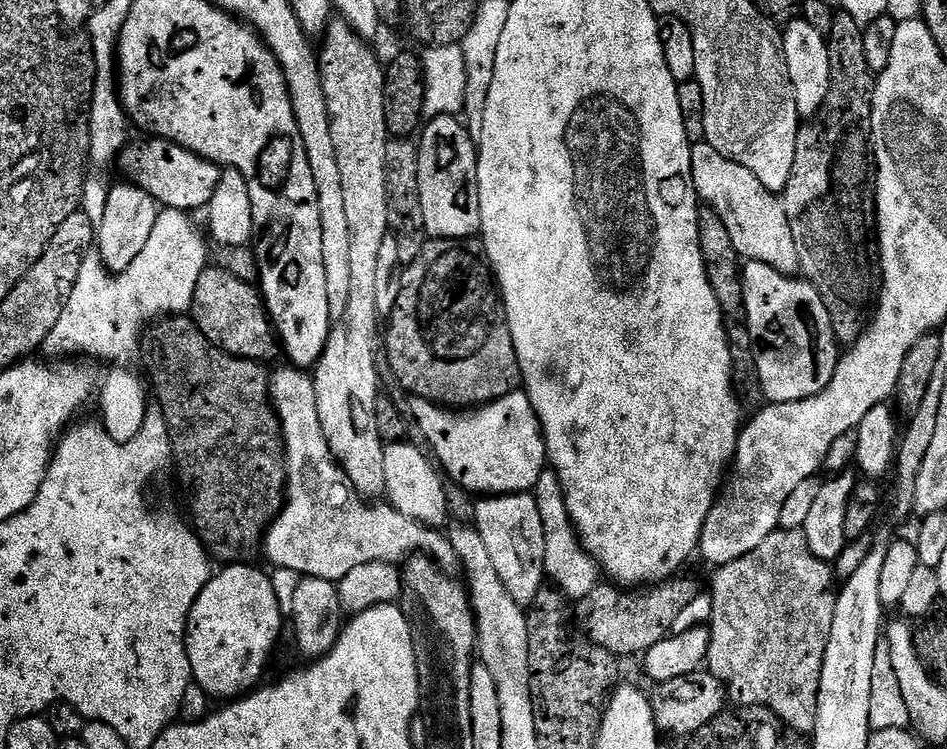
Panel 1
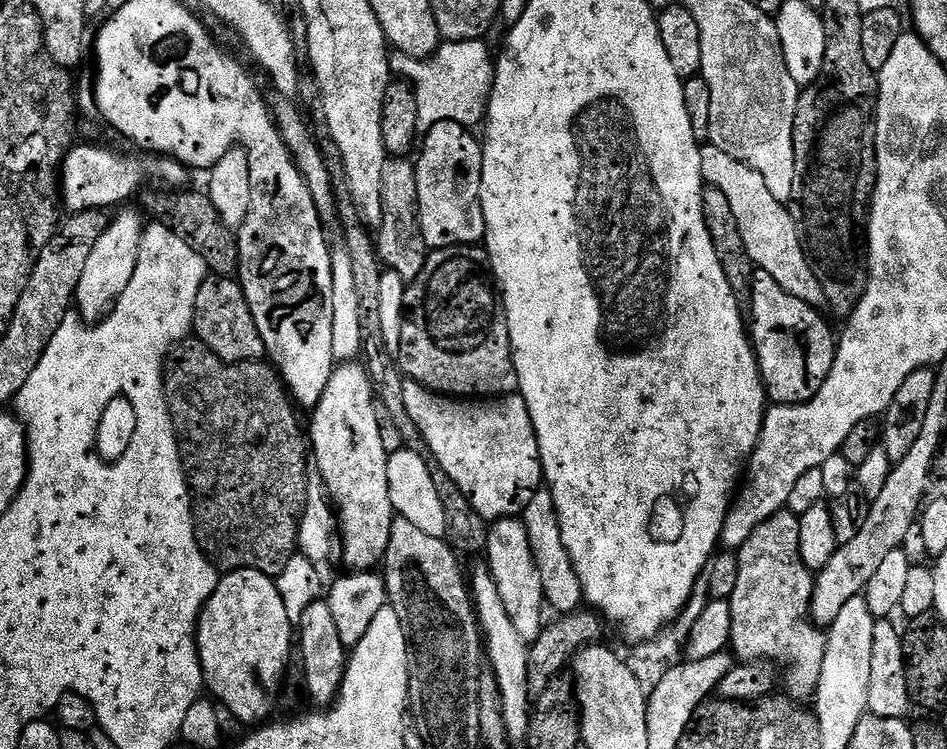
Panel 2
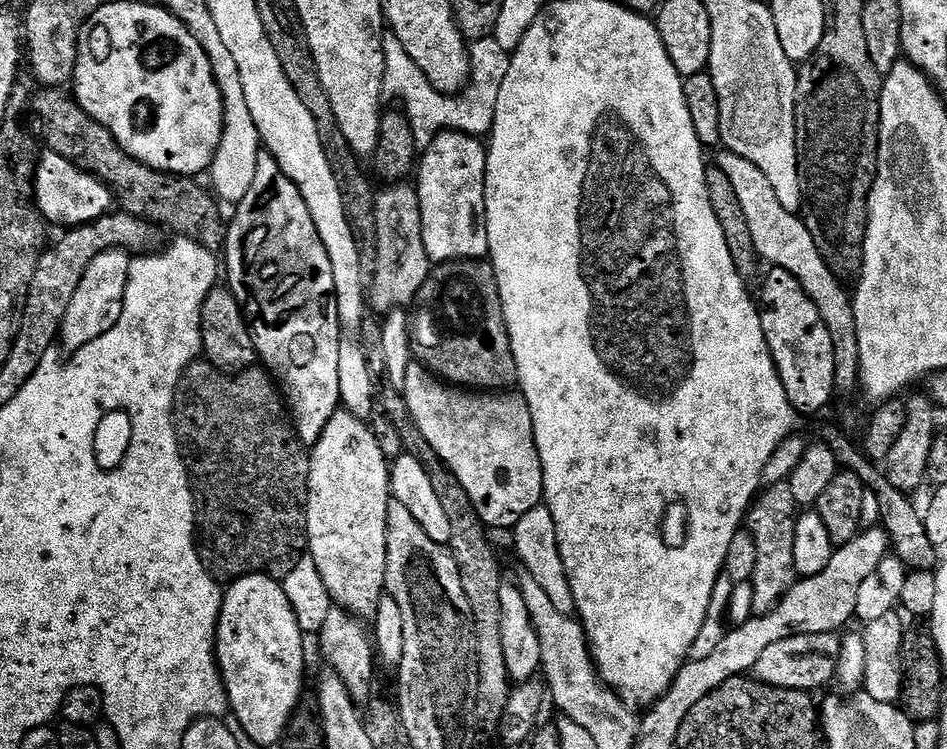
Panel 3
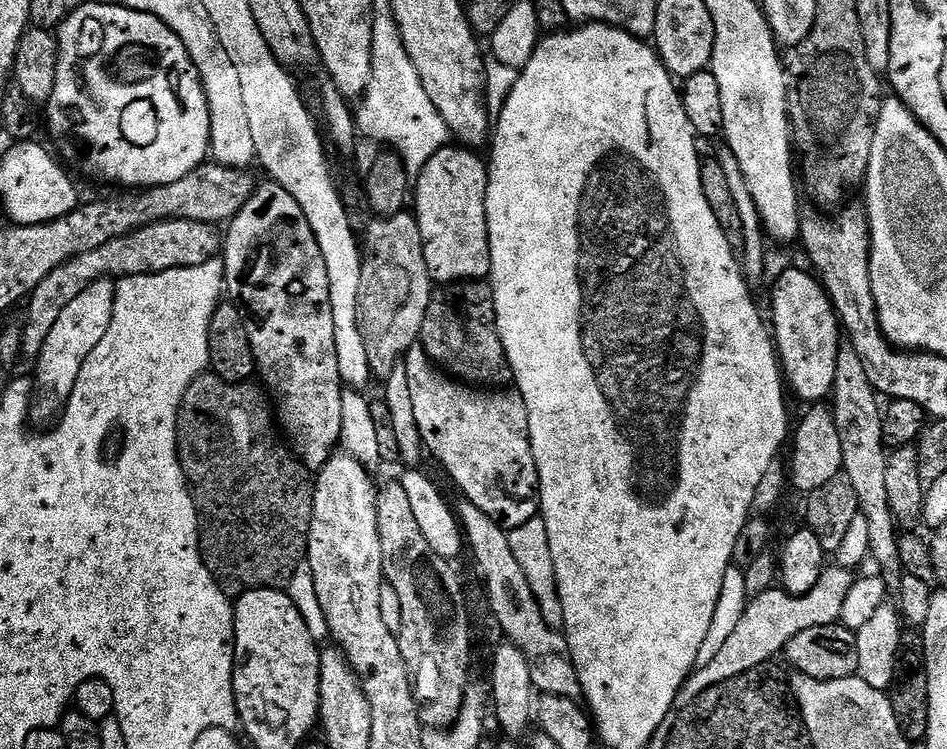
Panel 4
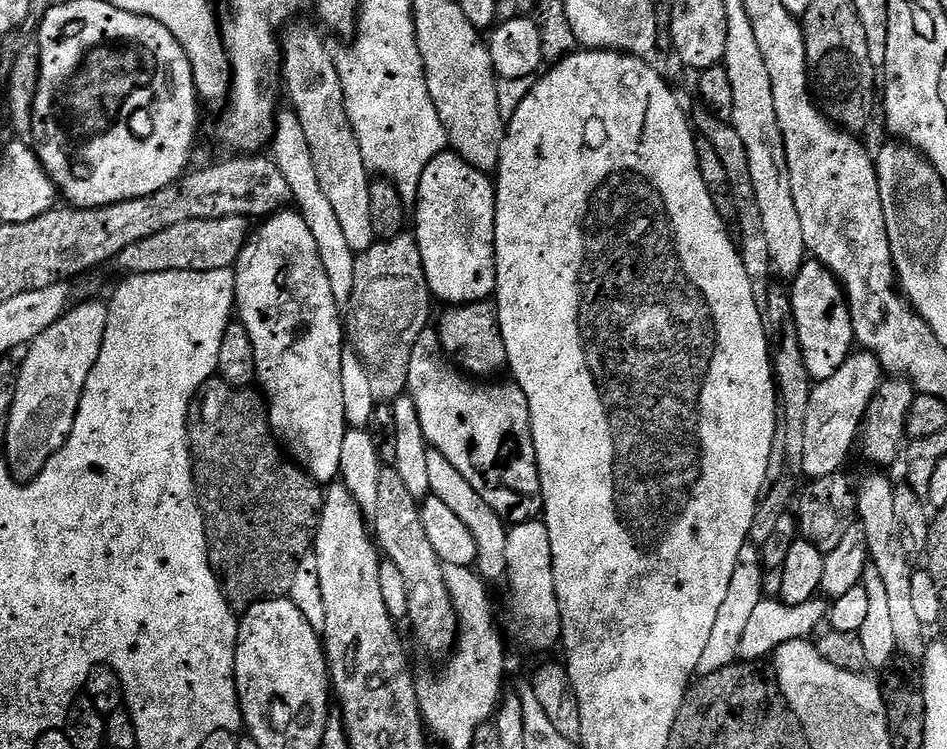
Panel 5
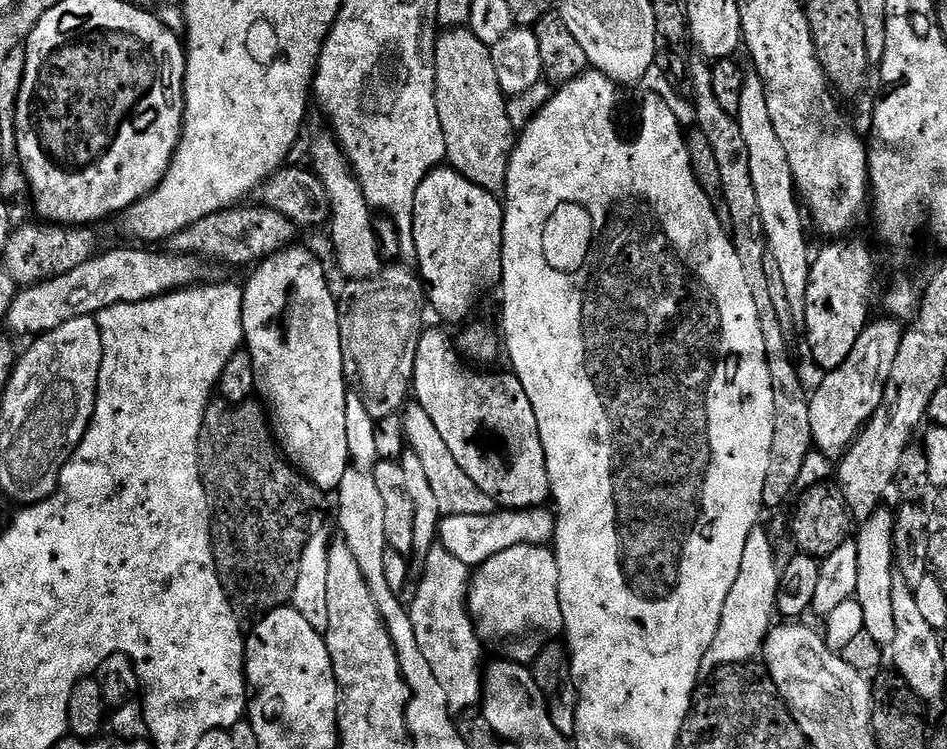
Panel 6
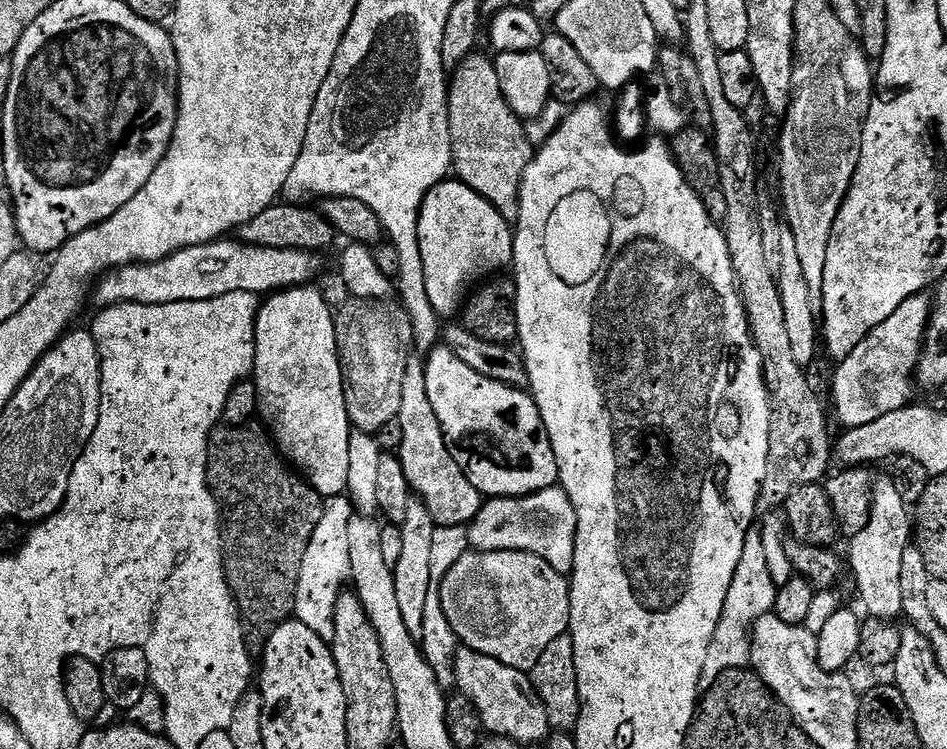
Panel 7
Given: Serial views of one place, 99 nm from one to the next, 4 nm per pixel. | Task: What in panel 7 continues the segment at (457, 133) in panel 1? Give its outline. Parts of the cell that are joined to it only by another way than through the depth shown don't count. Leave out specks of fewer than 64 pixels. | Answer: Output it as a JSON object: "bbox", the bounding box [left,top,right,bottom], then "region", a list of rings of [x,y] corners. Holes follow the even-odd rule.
{"bbox":[414,178,513,318],"region":[[[446,178],[430,189],[414,227],[425,267],[426,291],[440,318],[455,317],[452,315],[461,311],[473,286],[512,263],[513,225],[486,198],[458,178]]]}

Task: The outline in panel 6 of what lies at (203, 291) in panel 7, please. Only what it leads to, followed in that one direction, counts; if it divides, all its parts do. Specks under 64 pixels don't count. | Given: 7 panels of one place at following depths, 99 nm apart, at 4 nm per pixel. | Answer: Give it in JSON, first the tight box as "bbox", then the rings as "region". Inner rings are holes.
{"bbox":[6,247,209,338],"region":[[[132,247],[136,248],[112,248],[109,252],[101,251],[86,262],[82,262],[82,266],[74,266],[74,270],[70,270],[70,274],[62,274],[53,280],[44,280],[41,284],[33,284],[17,291],[14,302],[8,311],[6,327],[20,336],[35,338],[62,326],[62,322],[70,322],[70,318],[97,317],[102,310],[106,310],[110,306],[133,304],[143,300],[152,300],[156,296],[167,296],[170,292],[180,292],[209,279],[209,265],[198,256],[181,256],[168,250],[165,252],[143,252],[140,249],[143,247]]]}

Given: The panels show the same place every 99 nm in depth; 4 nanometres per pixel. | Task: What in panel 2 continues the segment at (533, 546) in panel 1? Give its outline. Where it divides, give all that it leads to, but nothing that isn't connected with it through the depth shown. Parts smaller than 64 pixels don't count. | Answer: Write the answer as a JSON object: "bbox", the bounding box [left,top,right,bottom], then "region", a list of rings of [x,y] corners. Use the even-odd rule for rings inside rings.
{"bbox":[487,519,546,642],"region":[[[523,519],[495,521],[488,530],[487,554],[487,567],[492,569],[494,582],[498,582],[498,594],[502,594],[502,602],[506,602],[506,612],[510,614],[514,628],[518,634],[522,634],[525,642],[536,641],[542,629],[540,619],[546,613],[546,601],[542,590],[542,574],[538,572],[538,562]]]}

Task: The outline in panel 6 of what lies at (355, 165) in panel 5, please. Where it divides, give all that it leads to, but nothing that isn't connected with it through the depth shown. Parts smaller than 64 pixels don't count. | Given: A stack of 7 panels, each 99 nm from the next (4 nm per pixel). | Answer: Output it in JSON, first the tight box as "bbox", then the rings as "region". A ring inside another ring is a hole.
{"bbox":[311,135,382,280],"region":[[[331,135],[320,136],[312,144],[311,171],[326,186],[326,194],[330,198],[332,215],[330,229],[332,228],[332,252],[336,255],[336,264],[340,272],[348,280],[365,280],[380,273],[382,261],[378,254],[378,238],[374,234],[373,209],[364,197],[364,191],[352,165],[348,163],[340,145]]]}

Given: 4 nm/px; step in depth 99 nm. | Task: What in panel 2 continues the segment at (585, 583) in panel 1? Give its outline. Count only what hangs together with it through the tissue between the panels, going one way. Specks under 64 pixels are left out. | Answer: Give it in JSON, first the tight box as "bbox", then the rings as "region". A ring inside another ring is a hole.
{"bbox":[522,490,585,614],"region":[[[547,490],[536,492],[534,498],[530,498],[530,506],[526,506],[522,519],[528,531],[534,556],[538,562],[538,572],[542,574],[542,590],[547,607],[551,611],[553,608],[556,614],[577,611],[585,603],[584,588],[578,580],[578,574],[562,540],[562,530],[558,522],[552,493]]]}

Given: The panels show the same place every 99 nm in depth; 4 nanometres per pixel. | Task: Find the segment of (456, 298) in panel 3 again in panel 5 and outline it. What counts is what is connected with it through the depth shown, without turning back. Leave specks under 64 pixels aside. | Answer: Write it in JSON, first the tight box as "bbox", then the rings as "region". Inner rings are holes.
{"bbox":[438,299,508,378],"region":[[[491,299],[479,300],[473,304],[458,304],[449,307],[447,311],[438,323],[440,345],[444,347],[445,356],[455,361],[465,373],[476,378],[488,378],[491,377],[488,376],[491,372],[505,371],[508,368],[506,342],[502,338],[496,305]]]}

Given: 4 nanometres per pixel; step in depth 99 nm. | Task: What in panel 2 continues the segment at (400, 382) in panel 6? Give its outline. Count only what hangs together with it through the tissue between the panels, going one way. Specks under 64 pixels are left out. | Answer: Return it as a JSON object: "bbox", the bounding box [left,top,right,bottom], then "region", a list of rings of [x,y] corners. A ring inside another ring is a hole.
{"bbox":[376,158,430,282],"region":[[[388,158],[382,166],[382,222],[376,236],[383,267],[397,272],[404,281],[411,282],[422,270],[430,251],[422,238],[416,165],[408,158]]]}

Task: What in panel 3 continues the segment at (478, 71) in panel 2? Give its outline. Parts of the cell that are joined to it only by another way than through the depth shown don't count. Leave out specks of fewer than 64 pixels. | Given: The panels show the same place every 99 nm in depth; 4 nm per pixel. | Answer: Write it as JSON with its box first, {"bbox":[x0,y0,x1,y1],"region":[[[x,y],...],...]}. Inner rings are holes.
{"bbox":[384,34,510,150],"region":[[[391,34],[384,38],[384,91],[390,97],[401,100],[402,111],[408,117],[417,149],[423,150],[441,132],[462,132],[466,136],[484,138],[491,133],[494,110],[498,106],[500,81],[506,78],[510,56],[507,52],[492,50],[488,56],[488,77],[480,88],[465,87],[462,94],[453,98],[438,92],[418,70],[418,66],[406,54],[402,42]]]}

